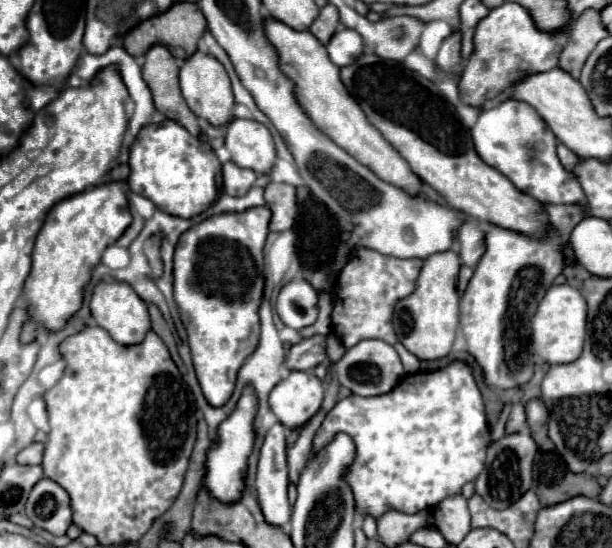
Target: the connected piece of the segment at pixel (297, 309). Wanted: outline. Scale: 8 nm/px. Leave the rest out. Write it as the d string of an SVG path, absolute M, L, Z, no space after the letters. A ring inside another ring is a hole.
M306 279L286 283L278 293L276 313L292 329L312 325L318 317L318 291Z

